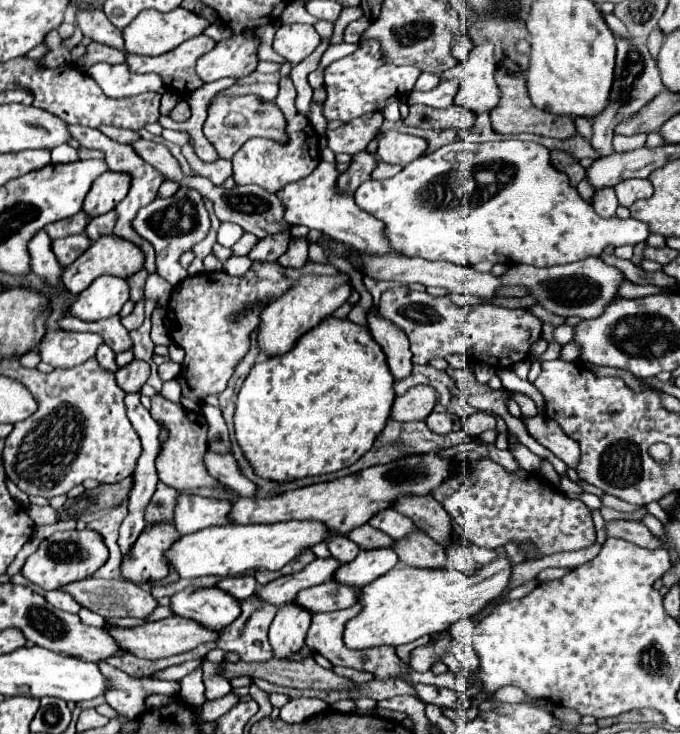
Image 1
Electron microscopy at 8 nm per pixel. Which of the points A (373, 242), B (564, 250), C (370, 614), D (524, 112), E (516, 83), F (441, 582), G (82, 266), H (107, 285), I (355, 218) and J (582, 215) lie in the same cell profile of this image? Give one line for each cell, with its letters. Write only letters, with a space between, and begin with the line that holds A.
A I
B J
C F
D E
G
H

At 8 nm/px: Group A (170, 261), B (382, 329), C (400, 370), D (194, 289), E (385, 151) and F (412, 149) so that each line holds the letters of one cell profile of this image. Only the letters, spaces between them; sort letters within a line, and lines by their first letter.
A
B C
D
E F

